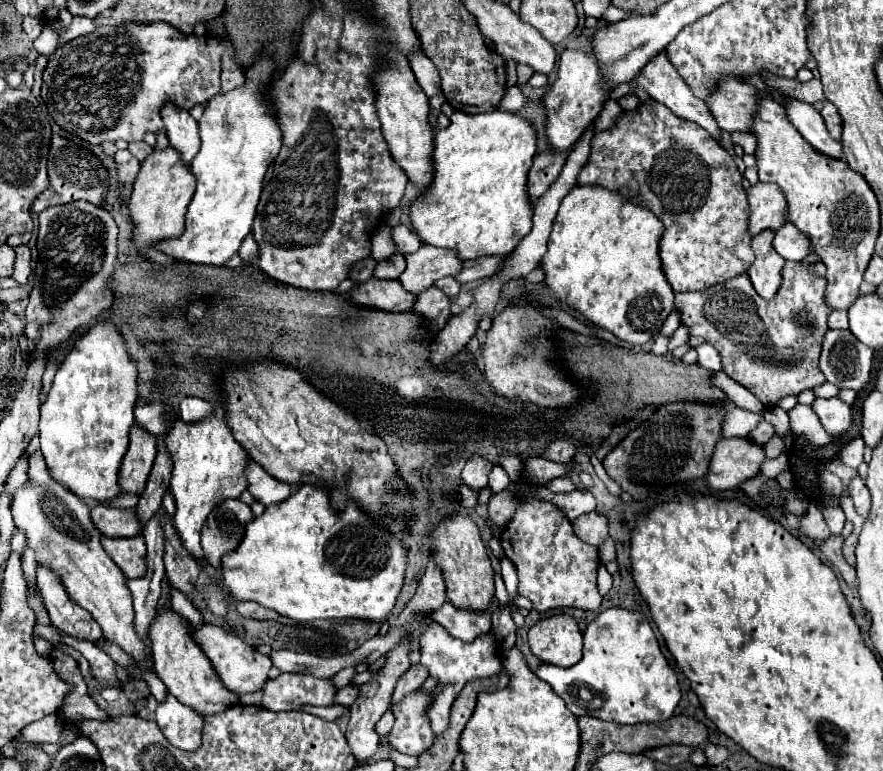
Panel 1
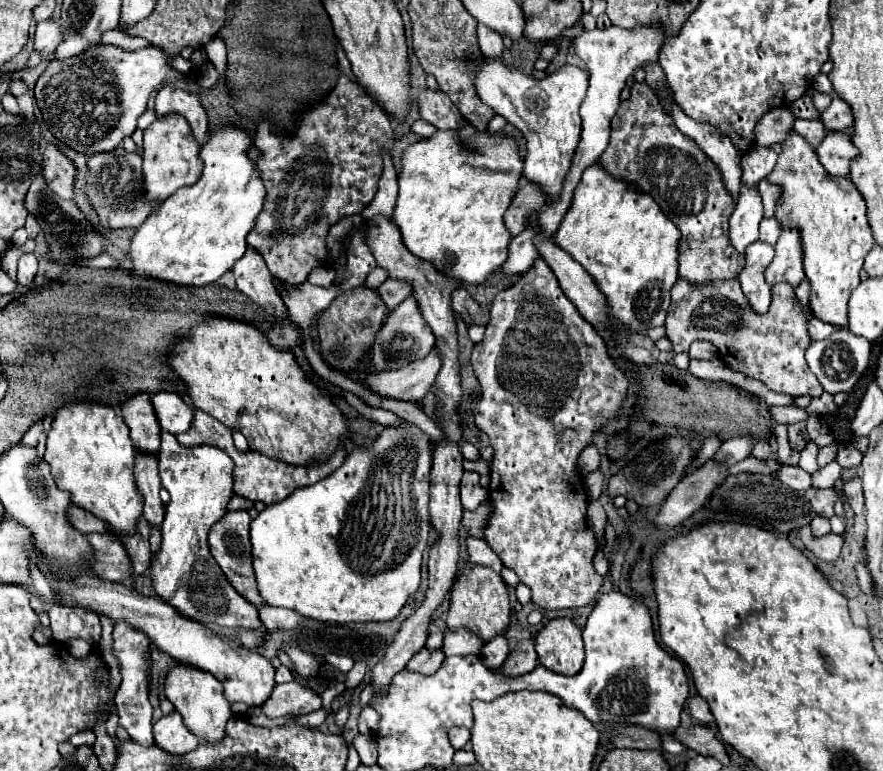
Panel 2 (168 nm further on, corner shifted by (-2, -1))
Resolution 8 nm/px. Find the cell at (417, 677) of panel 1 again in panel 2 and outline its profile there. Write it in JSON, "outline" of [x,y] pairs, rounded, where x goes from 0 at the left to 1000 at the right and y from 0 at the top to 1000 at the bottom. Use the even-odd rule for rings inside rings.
{"outline":[[[478,842],[476,847],[471,847],[462,863],[460,863],[460,870],[469,870],[469,873],[478,873],[478,875],[489,875],[492,870],[498,868],[503,857],[503,847],[501,844],[485,844],[485,842]]]}

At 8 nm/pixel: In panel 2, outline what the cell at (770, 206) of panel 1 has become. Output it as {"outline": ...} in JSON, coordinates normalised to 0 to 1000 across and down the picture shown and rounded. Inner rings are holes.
{"outline":[[[840,237],[840,253],[836,253],[834,271],[827,281],[827,315],[838,331],[843,331],[847,318],[858,313],[858,289],[863,281],[865,268],[858,245],[845,243],[845,237]]]}

